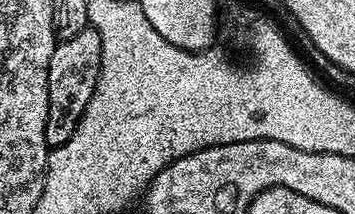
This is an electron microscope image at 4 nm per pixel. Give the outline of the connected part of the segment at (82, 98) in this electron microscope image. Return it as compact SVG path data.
M88 25L81 33L69 37L69 41L56 42L53 57L49 57L49 117L45 121L48 148L65 145L65 141L73 137L73 129L77 129L85 105L89 105L89 97L93 97L93 89L97 89L100 69L101 37L94 27Z

